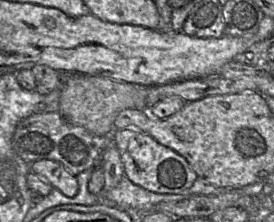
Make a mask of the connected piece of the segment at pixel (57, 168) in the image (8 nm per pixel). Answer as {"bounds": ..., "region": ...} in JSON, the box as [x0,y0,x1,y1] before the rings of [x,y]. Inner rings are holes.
{"bounds":[30,159,78,197],"region":[[[47,159],[35,161],[30,165],[30,172],[47,181],[67,197],[74,197],[78,193],[76,176],[59,162]]]}

